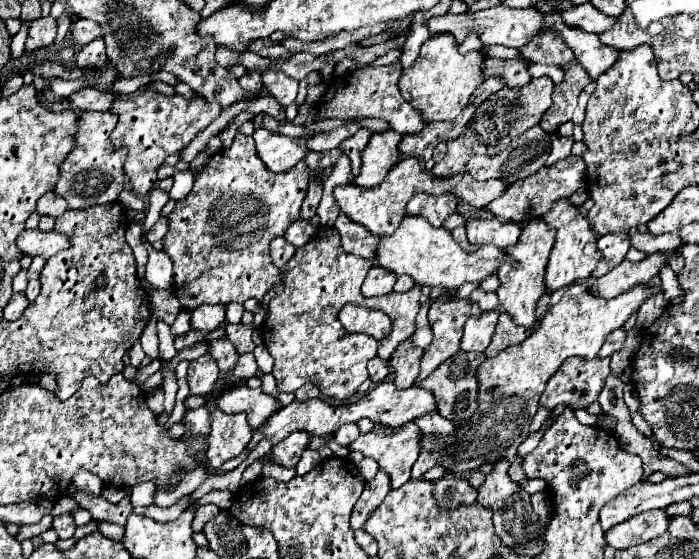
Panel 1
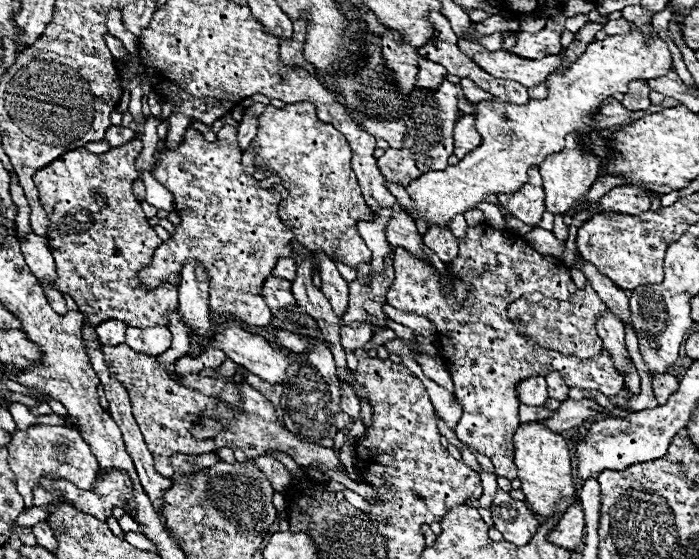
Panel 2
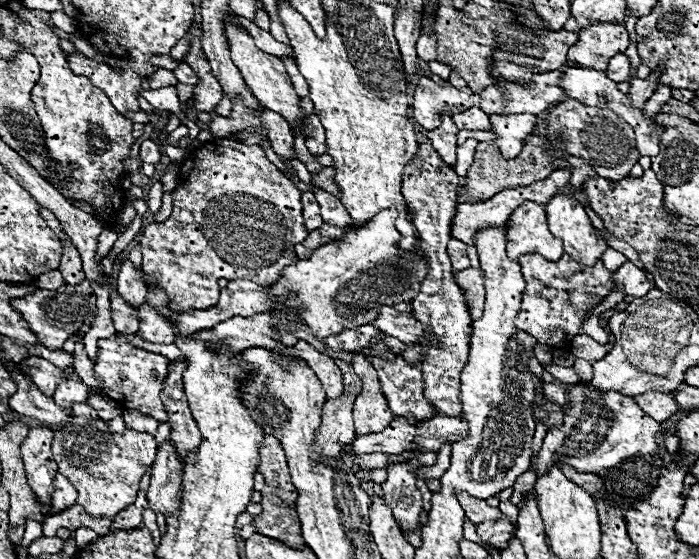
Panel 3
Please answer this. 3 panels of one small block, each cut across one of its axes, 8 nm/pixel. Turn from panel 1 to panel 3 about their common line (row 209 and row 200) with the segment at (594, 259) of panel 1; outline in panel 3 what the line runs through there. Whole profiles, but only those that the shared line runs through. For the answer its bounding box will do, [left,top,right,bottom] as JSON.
[548,194,606,266]

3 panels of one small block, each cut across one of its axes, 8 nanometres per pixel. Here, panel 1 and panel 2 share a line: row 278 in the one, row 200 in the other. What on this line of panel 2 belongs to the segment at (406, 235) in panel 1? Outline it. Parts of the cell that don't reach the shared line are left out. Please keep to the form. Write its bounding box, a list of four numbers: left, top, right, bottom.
[408,22,672,226]

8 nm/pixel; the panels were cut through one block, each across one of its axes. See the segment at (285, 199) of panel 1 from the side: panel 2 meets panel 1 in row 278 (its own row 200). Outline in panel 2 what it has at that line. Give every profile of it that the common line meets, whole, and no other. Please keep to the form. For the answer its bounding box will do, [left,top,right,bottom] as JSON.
[138,126,296,326]

